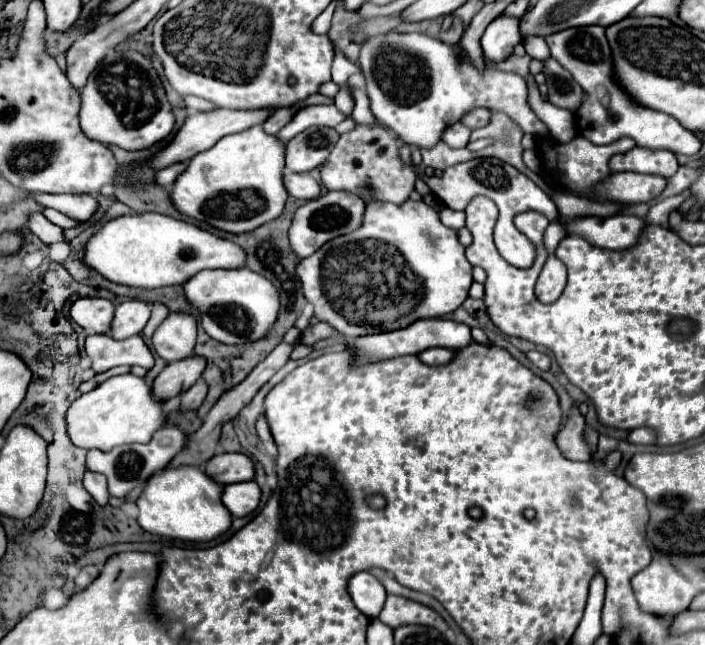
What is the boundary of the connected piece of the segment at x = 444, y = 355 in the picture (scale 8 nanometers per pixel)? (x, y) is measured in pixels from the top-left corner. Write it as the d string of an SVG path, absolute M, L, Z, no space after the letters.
M428 348L424 352L418 354L418 360L428 364L428 366L438 366L438 364L446 364L452 360L452 350L446 350L446 348Z

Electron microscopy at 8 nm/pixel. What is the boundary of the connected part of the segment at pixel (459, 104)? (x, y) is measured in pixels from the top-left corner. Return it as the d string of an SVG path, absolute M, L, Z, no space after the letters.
M386 32L370 36L360 50L360 68L366 78L366 92L372 104L374 118L390 128L404 144L414 148L434 148L442 140L442 132L458 122L462 116L476 108L496 110L504 112L508 118L512 118L526 134L542 134L548 136L546 126L538 120L538 116L528 106L528 90L522 76L514 72L504 72L498 68L484 66L484 70L478 70L474 62L466 56L466 52L460 48L460 44L444 44L442 40L422 34L422 32Z

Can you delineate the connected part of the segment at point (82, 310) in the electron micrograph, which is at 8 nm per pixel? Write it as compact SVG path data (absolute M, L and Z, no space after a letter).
M78 298L70 306L72 320L86 330L86 334L108 332L110 318L114 314L114 304L102 298Z

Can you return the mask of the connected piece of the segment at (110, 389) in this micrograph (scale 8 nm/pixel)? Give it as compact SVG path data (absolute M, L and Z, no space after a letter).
M122 374L108 378L104 384L94 388L88 394L82 394L74 400L66 412L66 432L74 446L84 450L102 450L108 452L118 444L134 444L148 442L154 430L164 426L162 404L152 398L150 386L144 378L134 374Z

